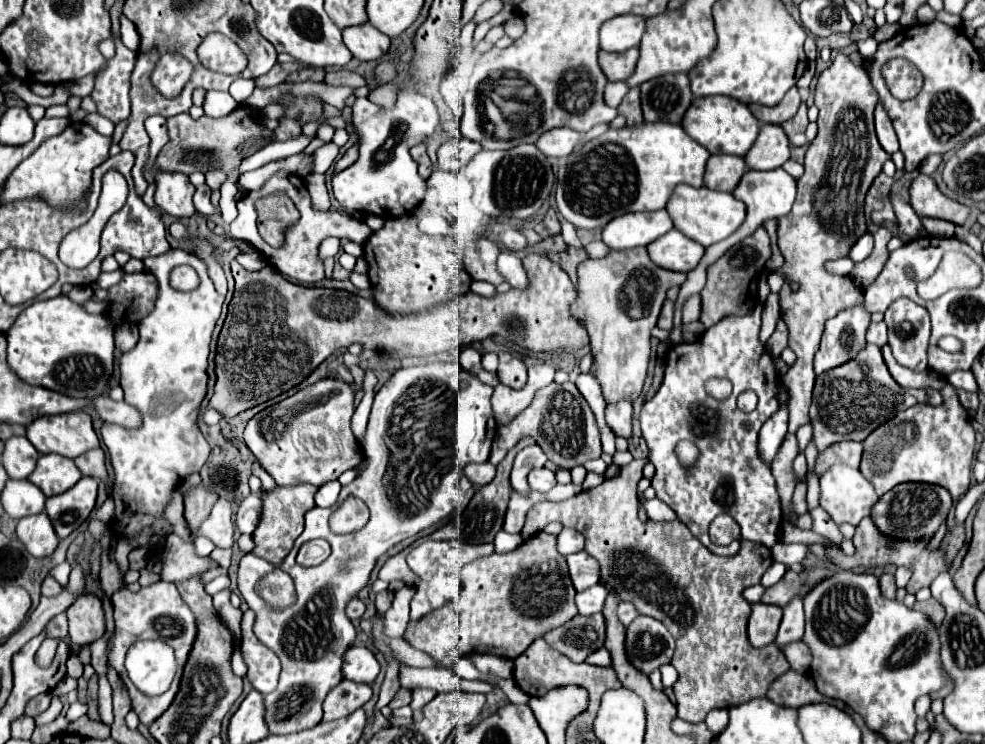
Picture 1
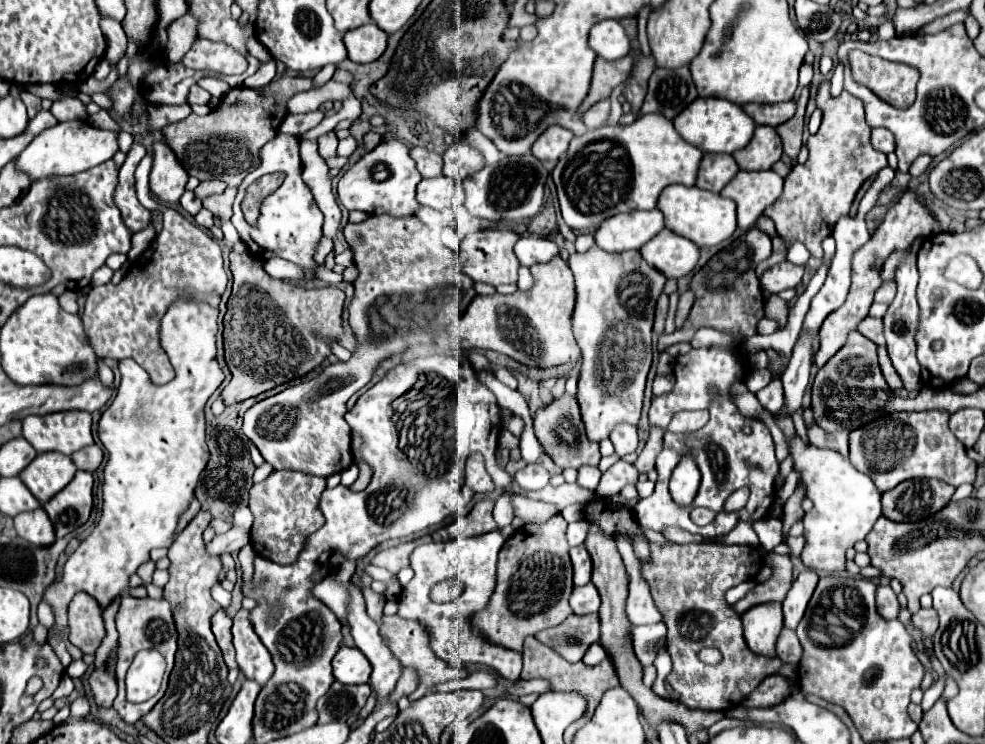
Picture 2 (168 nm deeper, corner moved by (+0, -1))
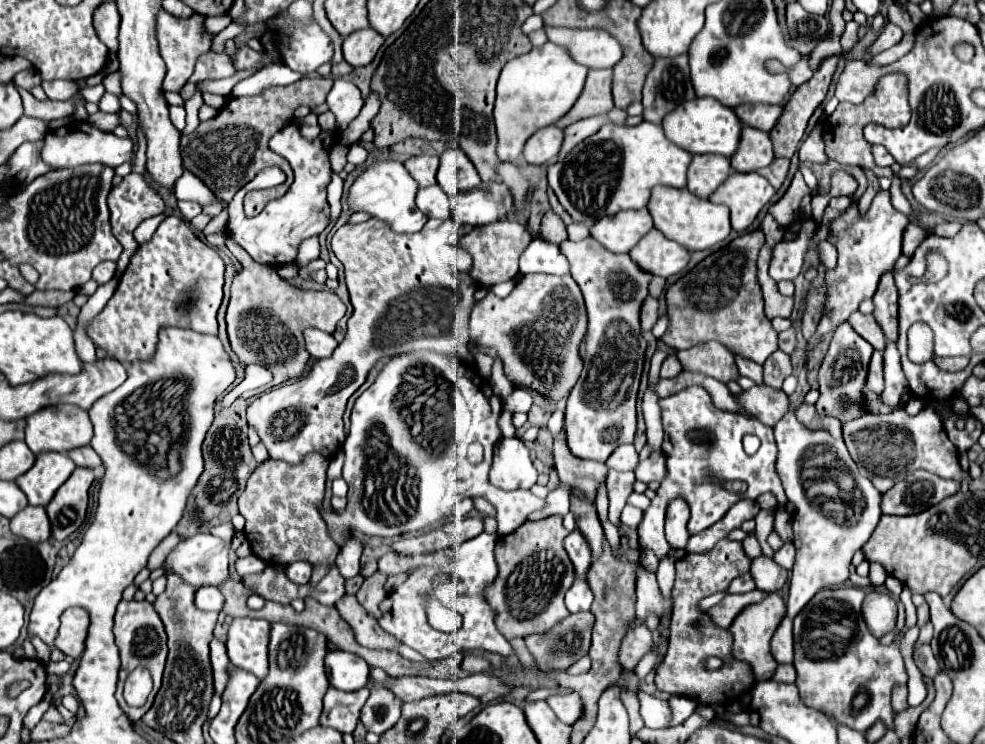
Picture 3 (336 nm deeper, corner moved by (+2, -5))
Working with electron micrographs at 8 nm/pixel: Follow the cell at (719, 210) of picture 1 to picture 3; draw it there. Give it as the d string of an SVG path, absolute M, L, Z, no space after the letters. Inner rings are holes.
M655 186L651 192L651 200L647 204L655 228L665 234L665 238L671 238L687 250L707 250L713 244L725 240L731 232L731 222L729 222L729 208L721 204L713 204L705 198L697 198L689 190L679 190L679 188L667 188L667 186Z

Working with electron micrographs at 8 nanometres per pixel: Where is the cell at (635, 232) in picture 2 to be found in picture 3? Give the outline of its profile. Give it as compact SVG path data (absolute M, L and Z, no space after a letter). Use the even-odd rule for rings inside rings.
M647 208L625 210L615 216L605 216L593 224L591 236L615 254L629 252L653 228L653 218Z

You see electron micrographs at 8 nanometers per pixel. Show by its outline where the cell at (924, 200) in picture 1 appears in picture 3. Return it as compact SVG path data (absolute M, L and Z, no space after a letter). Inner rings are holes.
M879 192L871 204L871 210L865 216L859 216L857 204L851 204L851 208L833 222L829 240L831 244L835 244L839 258L837 258L837 268L827 272L827 292L831 294L831 302L827 302L827 314L823 314L823 318L819 320L815 334L807 340L809 348L815 348L825 334L833 332L839 324L847 322L847 318L853 312L857 312L863 300L873 298L879 278L887 270L891 270L897 258L901 256L903 232L907 224L909 218L891 206L889 192Z

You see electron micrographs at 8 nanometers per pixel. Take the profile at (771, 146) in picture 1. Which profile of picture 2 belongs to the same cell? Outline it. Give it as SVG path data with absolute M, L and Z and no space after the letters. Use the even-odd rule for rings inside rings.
M757 126L751 142L735 152L735 160L741 170L769 170L783 154L781 138L771 126Z

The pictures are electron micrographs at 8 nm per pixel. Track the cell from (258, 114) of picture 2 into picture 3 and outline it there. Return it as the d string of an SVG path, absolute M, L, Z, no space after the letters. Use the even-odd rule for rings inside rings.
M305 76L287 86L271 86L259 96L229 98L215 118L201 122L195 132L181 136L181 158L185 170L201 178L205 186L223 202L229 202L233 194L253 180L253 176L263 168L279 168L279 160L283 158L271 152L271 136L293 120L293 112L301 104L309 108L323 104L327 92L331 90L331 82L331 78L323 76Z

